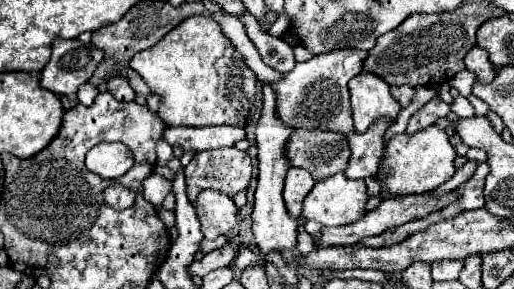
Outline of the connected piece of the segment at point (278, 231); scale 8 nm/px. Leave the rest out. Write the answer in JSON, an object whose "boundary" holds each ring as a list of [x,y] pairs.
{"boundary":[[[263,83],[263,109],[261,119],[257,121],[255,129],[255,143],[259,147],[257,151],[257,191],[255,191],[255,209],[253,209],[253,235],[257,239],[257,245],[261,253],[269,251],[283,251],[291,249],[297,243],[297,221],[287,215],[287,207],[283,203],[283,181],[289,169],[287,157],[285,157],[285,143],[289,139],[293,129],[283,125],[279,117],[275,115],[275,93],[271,93],[271,87]]]}

